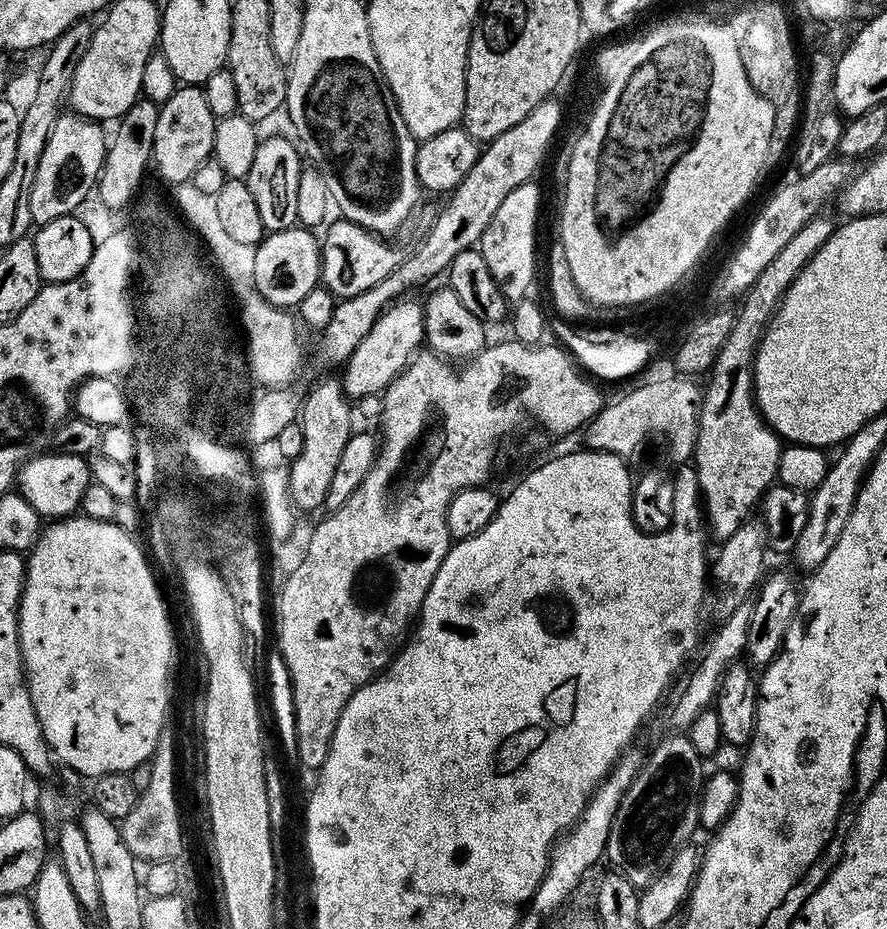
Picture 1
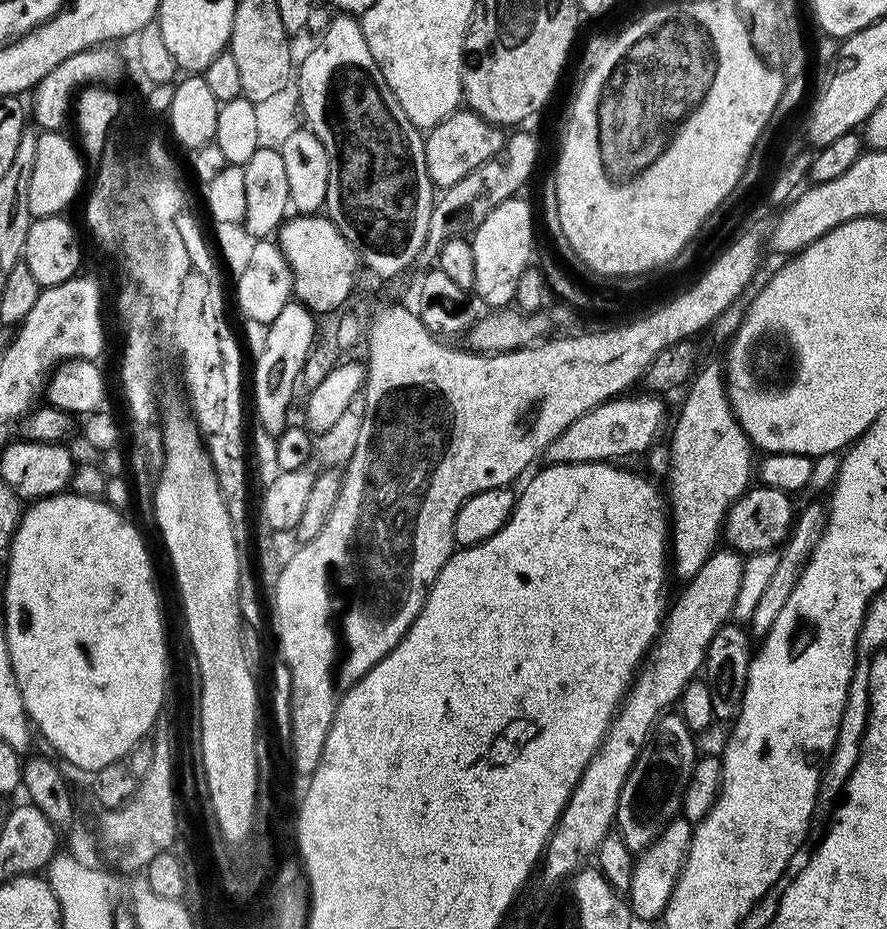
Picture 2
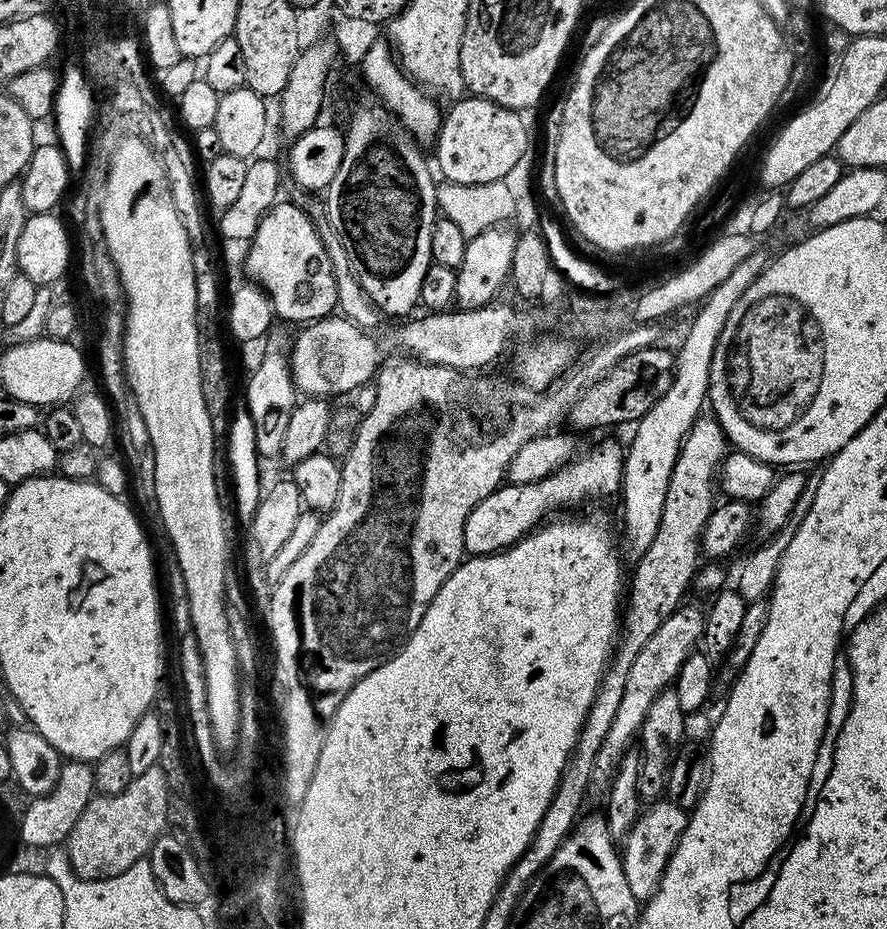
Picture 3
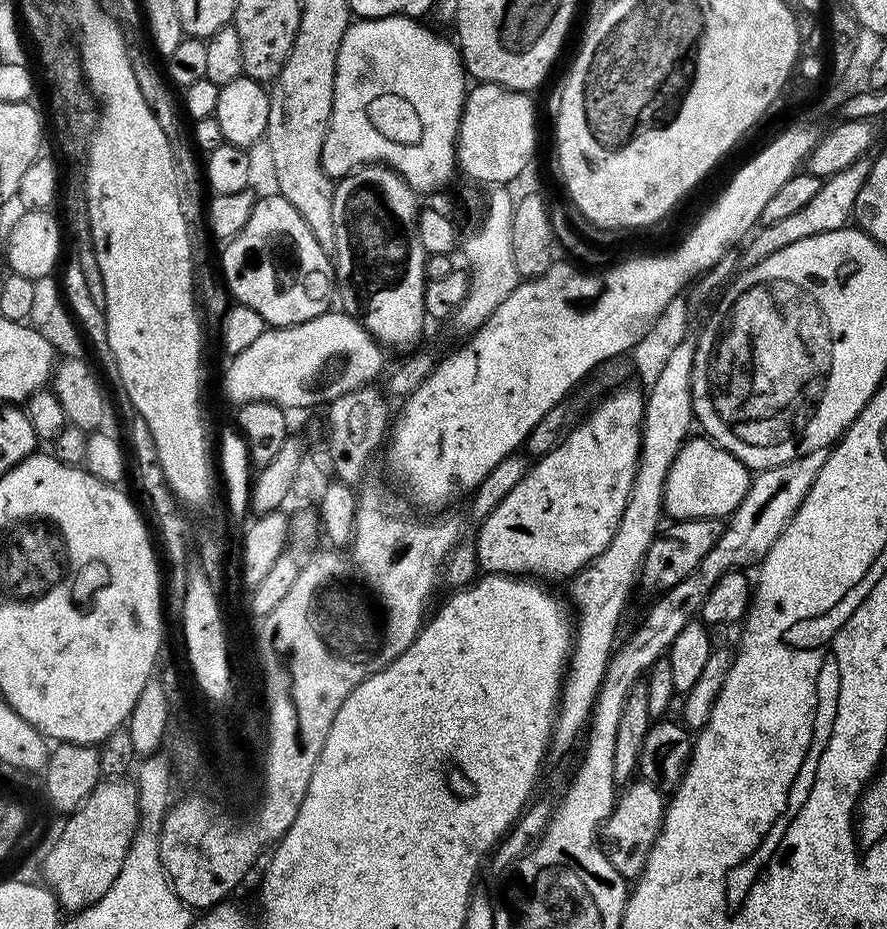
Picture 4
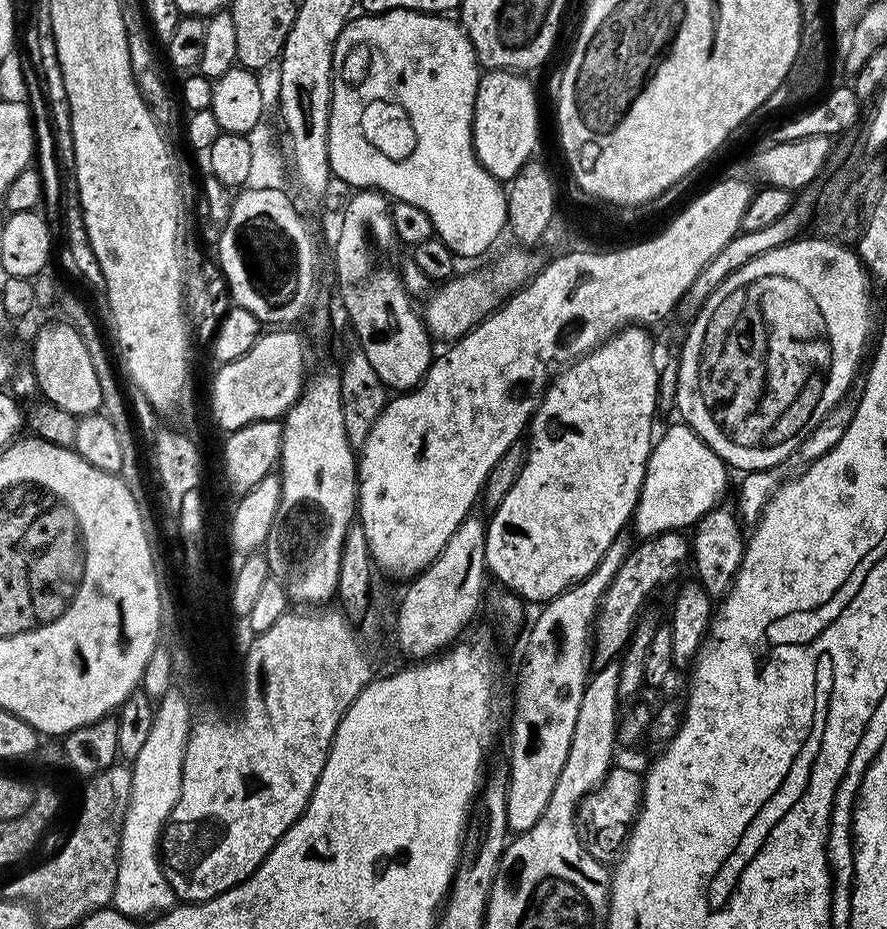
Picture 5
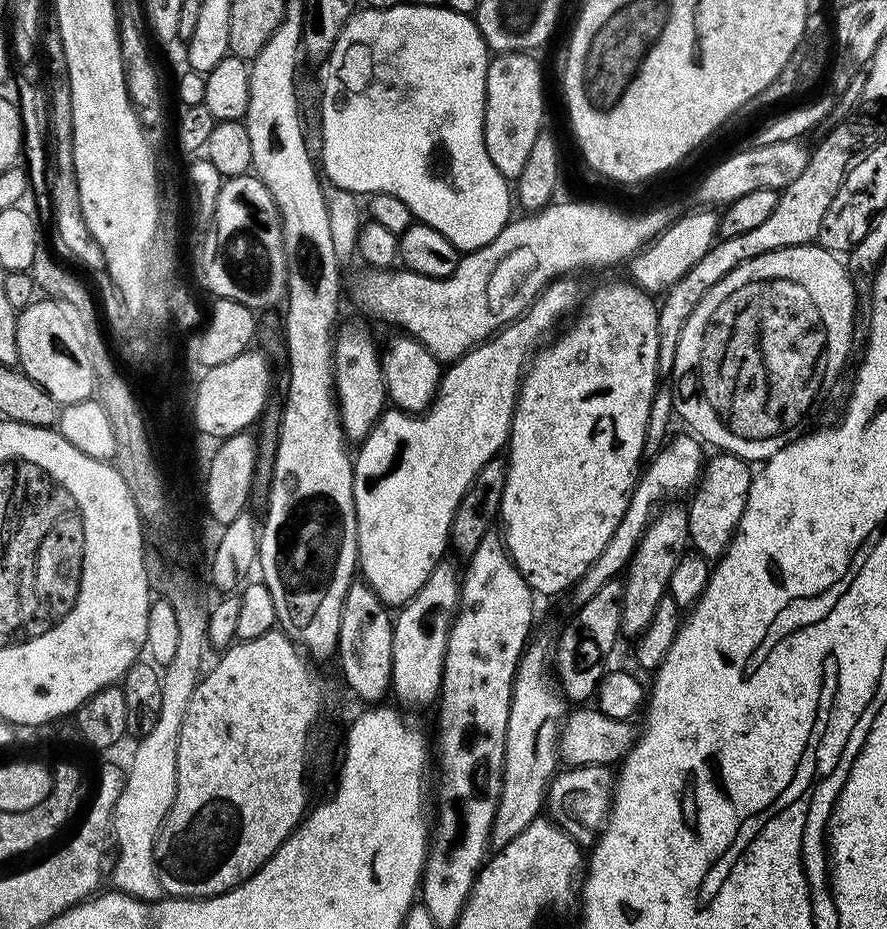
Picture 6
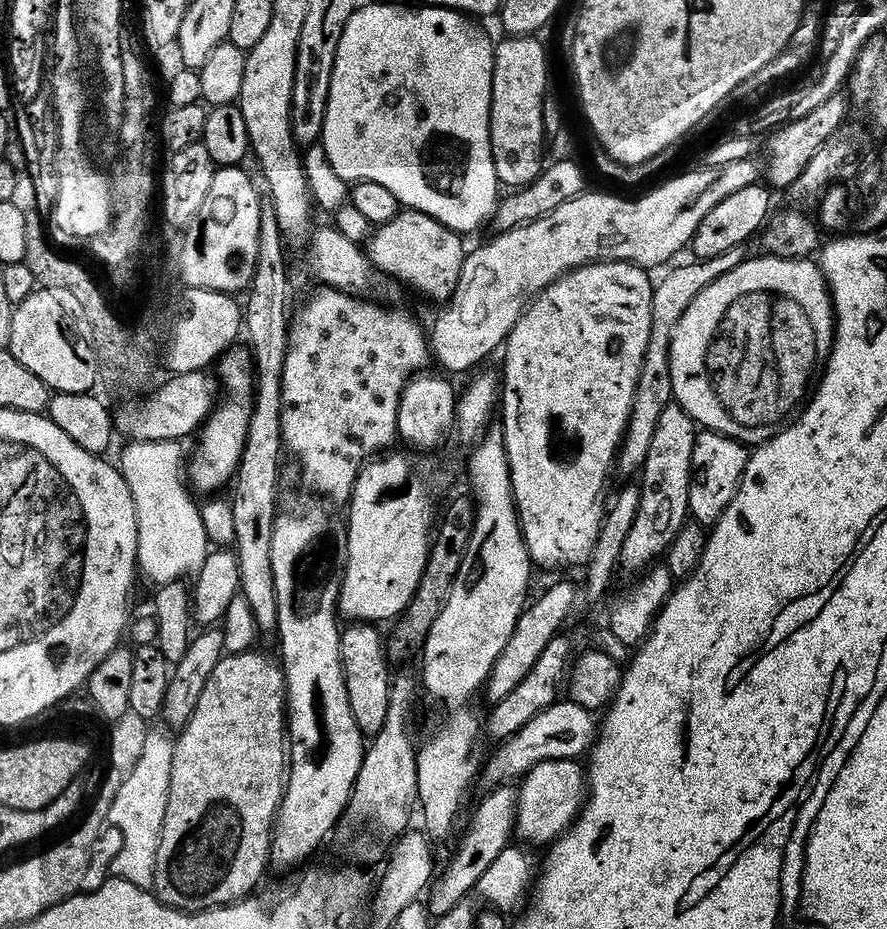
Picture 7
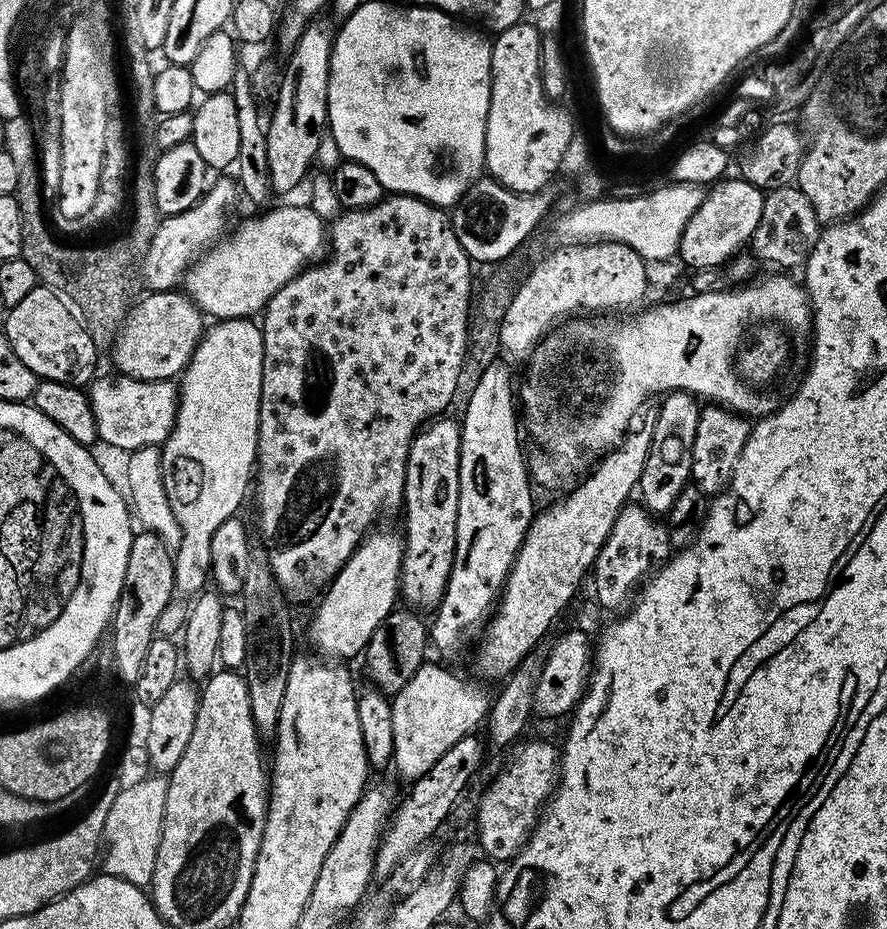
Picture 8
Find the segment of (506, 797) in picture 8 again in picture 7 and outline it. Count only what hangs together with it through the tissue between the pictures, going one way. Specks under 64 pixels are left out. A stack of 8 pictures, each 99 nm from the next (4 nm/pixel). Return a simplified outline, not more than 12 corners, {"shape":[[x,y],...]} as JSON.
{"shape":[[576,760],[524,773],[514,836],[547,846],[572,827],[589,789]]}

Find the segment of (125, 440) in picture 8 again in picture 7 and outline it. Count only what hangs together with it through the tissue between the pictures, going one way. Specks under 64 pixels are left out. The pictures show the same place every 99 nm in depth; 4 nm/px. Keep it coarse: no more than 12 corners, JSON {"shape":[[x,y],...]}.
{"shape":[[207,371],[173,374],[114,408],[133,442],[197,431],[218,384]]}

